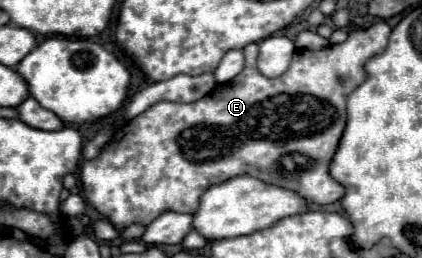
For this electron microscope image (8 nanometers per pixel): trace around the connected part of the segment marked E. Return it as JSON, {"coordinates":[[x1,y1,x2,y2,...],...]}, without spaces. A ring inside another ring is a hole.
{"coordinates":[[377,21,369,29,351,31,347,41,339,45,329,45,321,51,301,49,295,53,291,67,275,79,259,73,257,45,247,45,243,49,245,69,233,81,193,103,159,101,151,105,145,113,121,127,97,159,83,161,81,183,85,199,117,229,125,229,133,223,149,225,165,211,193,215,199,209,201,195,211,185,219,185,239,173,259,177,271,185,293,189,311,203,325,205,343,199,345,187,329,175,329,165,347,123,345,101,347,95,351,95,367,79,365,63,385,51,389,33,391,27,385,21]]}

